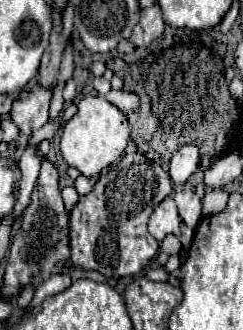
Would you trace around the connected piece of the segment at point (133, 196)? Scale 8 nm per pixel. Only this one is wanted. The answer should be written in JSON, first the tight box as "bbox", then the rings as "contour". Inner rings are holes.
{"bbox":[70,152,172,278],"contour":[[[140,152],[124,154],[118,162],[114,162],[110,168],[106,168],[98,176],[92,192],[82,196],[70,212],[70,260],[72,260],[72,264],[80,270],[96,270],[106,278],[128,278],[128,276],[138,274],[142,268],[148,266],[148,262],[158,252],[158,242],[146,230],[148,218],[150,218],[152,210],[170,192],[172,192],[170,176],[160,164],[148,160]]]}

